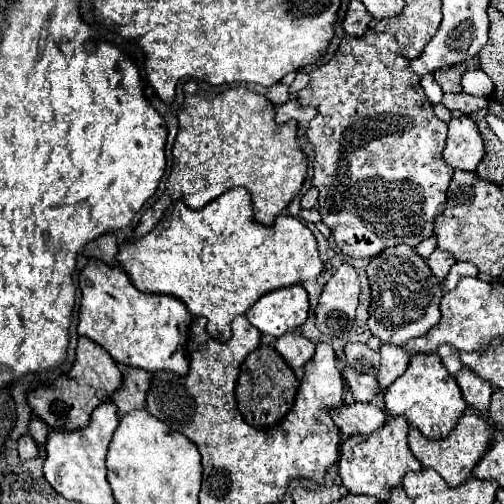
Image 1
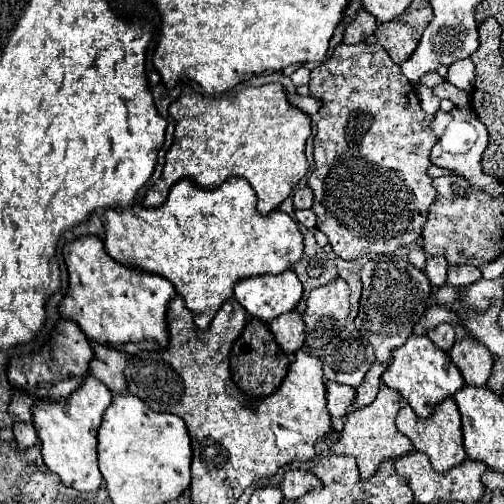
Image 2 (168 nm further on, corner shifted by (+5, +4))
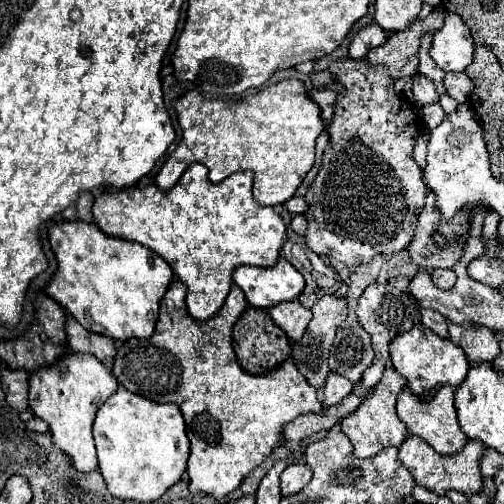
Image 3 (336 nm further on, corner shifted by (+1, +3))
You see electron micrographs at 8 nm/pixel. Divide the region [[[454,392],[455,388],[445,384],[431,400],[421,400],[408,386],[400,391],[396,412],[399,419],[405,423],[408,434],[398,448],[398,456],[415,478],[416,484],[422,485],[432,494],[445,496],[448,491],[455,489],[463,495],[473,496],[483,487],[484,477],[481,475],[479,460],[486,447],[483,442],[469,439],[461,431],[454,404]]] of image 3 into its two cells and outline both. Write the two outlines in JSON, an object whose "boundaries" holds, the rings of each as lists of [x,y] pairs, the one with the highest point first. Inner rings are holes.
{"boundaries":[[[[449,384],[443,385],[431,398],[431,400],[421,400],[408,389],[408,386],[402,389],[397,397],[396,412],[399,419],[405,423],[408,434],[421,437],[429,443],[434,451],[441,455],[453,455],[464,448],[467,438],[459,426],[457,411],[454,404],[453,388]]],[[[407,434],[407,438],[398,448],[398,456],[401,463],[407,467],[409,473],[415,478],[416,484],[422,485],[432,494],[445,496],[448,491],[455,489],[466,496],[473,496],[479,493],[483,487],[483,476],[481,475],[479,460],[486,447],[478,439],[469,439],[465,442],[464,448],[453,455],[441,455],[429,446],[429,443],[421,437]]]]}

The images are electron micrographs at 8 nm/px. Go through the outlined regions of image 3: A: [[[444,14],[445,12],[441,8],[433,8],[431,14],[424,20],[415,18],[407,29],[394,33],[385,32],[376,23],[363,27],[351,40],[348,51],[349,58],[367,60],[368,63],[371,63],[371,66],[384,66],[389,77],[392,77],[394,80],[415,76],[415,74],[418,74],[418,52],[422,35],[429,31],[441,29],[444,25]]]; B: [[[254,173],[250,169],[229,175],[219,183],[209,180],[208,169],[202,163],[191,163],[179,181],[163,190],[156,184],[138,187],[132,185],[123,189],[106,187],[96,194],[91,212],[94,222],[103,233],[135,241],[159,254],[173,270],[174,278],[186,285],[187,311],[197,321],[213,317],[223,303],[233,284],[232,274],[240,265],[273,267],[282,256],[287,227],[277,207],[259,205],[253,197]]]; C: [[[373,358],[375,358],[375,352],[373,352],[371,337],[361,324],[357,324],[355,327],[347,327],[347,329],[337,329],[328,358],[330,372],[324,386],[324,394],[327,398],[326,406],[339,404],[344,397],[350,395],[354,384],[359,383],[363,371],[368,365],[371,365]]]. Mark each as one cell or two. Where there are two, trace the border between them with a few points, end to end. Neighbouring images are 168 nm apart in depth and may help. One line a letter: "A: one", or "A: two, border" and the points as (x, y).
A: two, border (389, 33), (381, 45), (374, 47), (365, 56), (366, 59)
B: one
C: two, border (330, 371), (342, 374), (354, 383)

